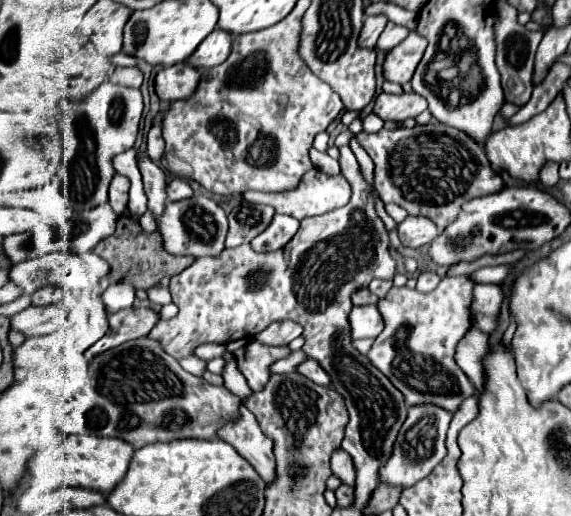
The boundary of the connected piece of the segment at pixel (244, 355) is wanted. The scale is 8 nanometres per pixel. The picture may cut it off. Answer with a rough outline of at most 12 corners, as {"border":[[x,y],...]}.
{"border":[[250,341],[234,357],[254,391],[270,381],[270,365],[288,347]]}

